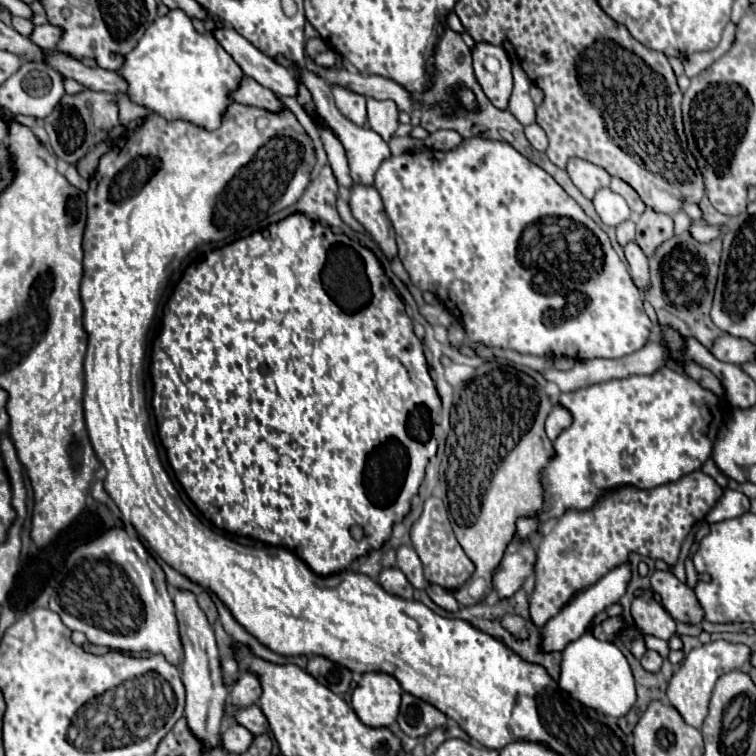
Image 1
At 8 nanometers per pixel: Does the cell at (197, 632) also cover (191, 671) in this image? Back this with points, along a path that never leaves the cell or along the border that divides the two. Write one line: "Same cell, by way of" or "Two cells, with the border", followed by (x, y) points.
Same cell, by way of (195, 661)

